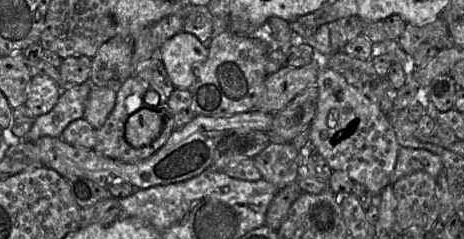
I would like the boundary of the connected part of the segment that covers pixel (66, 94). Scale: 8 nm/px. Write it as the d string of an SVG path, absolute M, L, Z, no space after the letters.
M89 78L80 85L62 89L55 106L48 113L36 116L23 140L36 141L43 136L60 137L72 121L84 117L85 105L94 87Z

